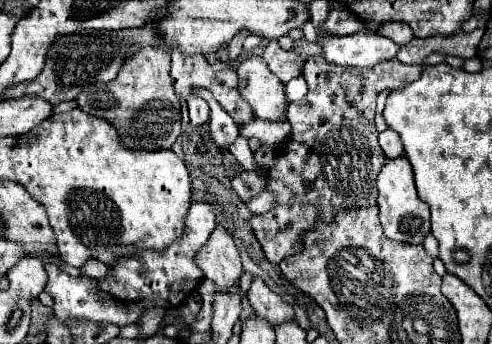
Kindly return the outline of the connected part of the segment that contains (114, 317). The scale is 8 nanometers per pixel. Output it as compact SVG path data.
M192 202L186 216L186 232L180 240L176 240L164 252L138 250L132 256L120 258L110 268L110 276L104 280L94 280L86 276L72 278L56 268L56 264L46 264L46 292L50 292L54 298L54 316L62 324L68 324L70 320L88 320L108 322L122 328L126 324L134 324L146 308L178 308L188 296L194 294L204 278L202 270L194 262L194 256L204 246L204 242L208 242L214 228L216 220L212 214L212 206L204 202Z

